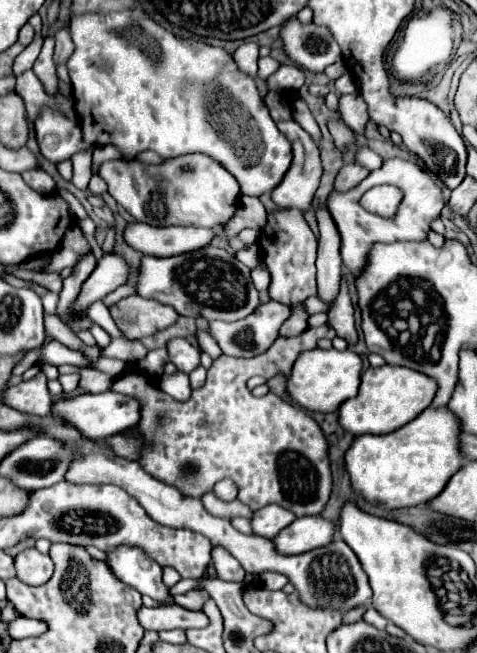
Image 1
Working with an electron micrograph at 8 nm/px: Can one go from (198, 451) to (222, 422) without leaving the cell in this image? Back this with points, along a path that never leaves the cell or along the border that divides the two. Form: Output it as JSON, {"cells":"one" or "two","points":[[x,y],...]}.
{"cells":"one","points":[[210,453]]}

